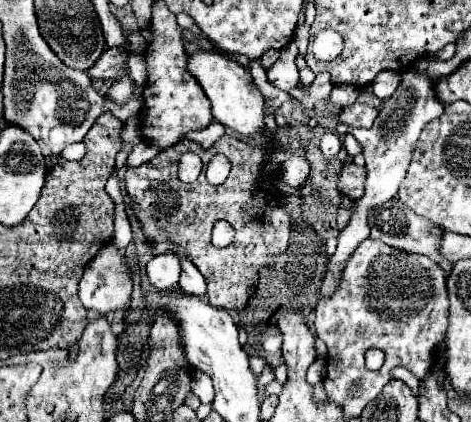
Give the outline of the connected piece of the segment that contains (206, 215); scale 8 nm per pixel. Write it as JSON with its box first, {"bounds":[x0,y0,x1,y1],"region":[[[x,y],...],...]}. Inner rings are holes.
{"bounds":[124,135,290,309],"region":[[[224,135],[210,149],[204,149],[200,143],[182,139],[178,145],[162,151],[152,161],[142,163],[140,167],[128,167],[124,175],[134,215],[142,225],[144,237],[152,243],[152,253],[160,255],[170,249],[162,233],[166,231],[170,241],[176,245],[174,249],[180,255],[190,257],[196,269],[204,275],[208,285],[206,297],[212,307],[244,309],[256,289],[260,269],[272,263],[272,255],[282,253],[288,247],[290,213],[278,205],[280,195],[276,195],[272,187],[268,195],[268,183],[262,175],[266,163],[268,157],[260,147],[252,147],[234,135]],[[186,151],[200,155],[204,167],[216,153],[226,155],[232,163],[232,173],[228,175],[226,183],[218,187],[210,185],[204,177],[204,169],[194,183],[182,183],[176,175],[176,167],[180,155]],[[220,219],[226,219],[234,227],[234,241],[224,249],[214,247],[210,241],[212,227]]]}

